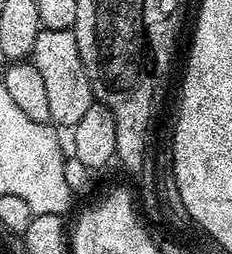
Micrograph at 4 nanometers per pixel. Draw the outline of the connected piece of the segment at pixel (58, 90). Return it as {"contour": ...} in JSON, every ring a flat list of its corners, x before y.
{"contour":[[41,27,38,39,34,42,30,63,36,67,38,74,42,74,50,102,51,123,61,129,64,127,64,130,72,129,94,102,92,83,86,74,86,66,82,66,82,54,78,54,76,33,71,28,50,30]]}

